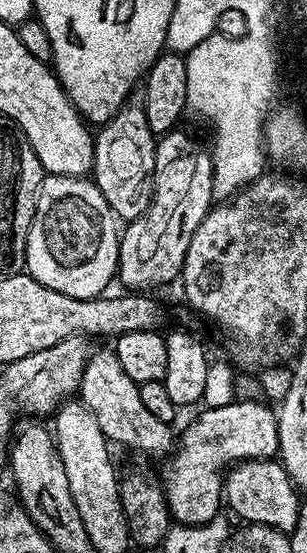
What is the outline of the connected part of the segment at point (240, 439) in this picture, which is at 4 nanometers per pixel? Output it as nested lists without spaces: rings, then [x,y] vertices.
[[[258,399],[237,400],[231,405],[214,405],[211,409],[204,410],[183,433],[180,433],[176,448],[165,458],[166,466],[163,467],[162,473],[160,472],[160,480],[166,491],[170,516],[179,525],[206,525],[213,517],[219,516],[220,509],[214,502],[214,484],[217,481],[219,484],[220,474],[231,463],[247,459],[270,459],[278,452],[277,412],[273,408],[261,405],[261,400]]]

